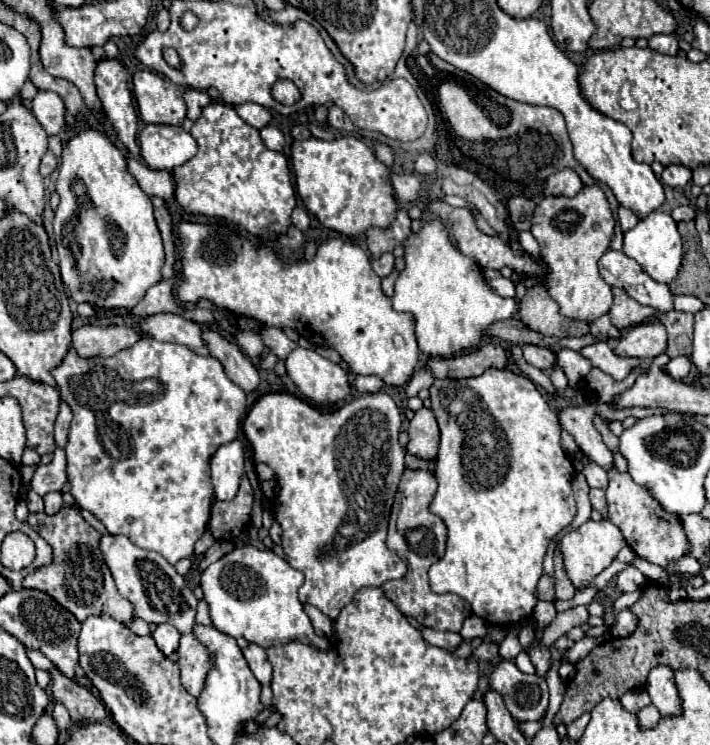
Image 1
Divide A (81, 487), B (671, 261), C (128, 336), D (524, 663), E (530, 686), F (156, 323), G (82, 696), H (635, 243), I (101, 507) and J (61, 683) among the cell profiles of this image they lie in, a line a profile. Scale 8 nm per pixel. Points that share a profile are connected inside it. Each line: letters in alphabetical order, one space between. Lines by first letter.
A I
B H
C
D
E
F
G J

